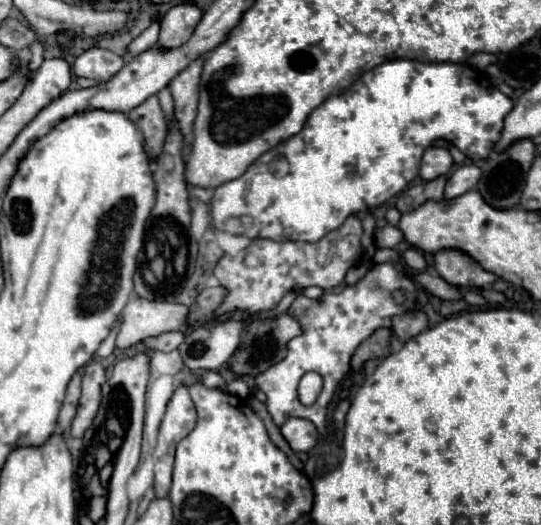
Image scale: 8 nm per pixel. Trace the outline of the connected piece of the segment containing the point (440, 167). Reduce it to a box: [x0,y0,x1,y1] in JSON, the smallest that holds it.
[420,147,454,179]

